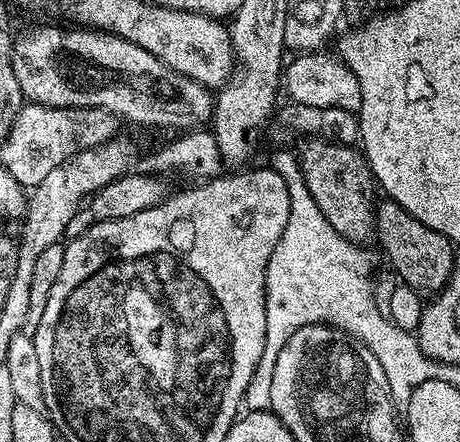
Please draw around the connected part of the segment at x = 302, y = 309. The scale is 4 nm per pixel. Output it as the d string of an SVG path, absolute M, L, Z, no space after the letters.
M276 153L270 161L271 168L286 179L286 191L290 191L290 219L286 223L286 231L282 231L282 239L278 239L278 247L274 247L274 255L270 255L266 267L266 343L262 351L262 359L252 376L252 382L244 392L243 408L248 411L258 409L271 410L270 383L274 375L274 363L278 363L278 351L286 347L286 339L294 335L307 325L331 325L333 329L340 329L348 334L353 341L359 341L378 359L382 371L386 375L386 383L390 383L392 404L397 410L407 410L410 395L414 395L428 381L428 356L420 349L420 342L416 339L415 332L398 327L389 321L386 314L375 305L375 291L373 289L374 270L372 271L372 257L364 250L363 244L346 239L326 223L326 215L318 211L318 203L310 195L300 170L297 154Z

